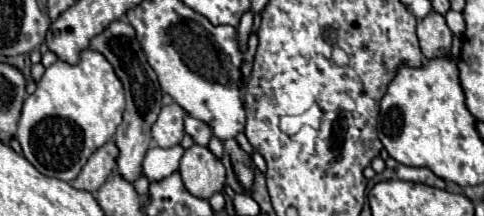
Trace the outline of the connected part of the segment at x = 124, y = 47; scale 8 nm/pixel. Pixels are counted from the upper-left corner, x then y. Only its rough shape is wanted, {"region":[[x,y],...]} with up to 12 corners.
{"region":[[131,24],[91,40],[125,86],[113,174],[135,182],[161,112],[161,86]]}

